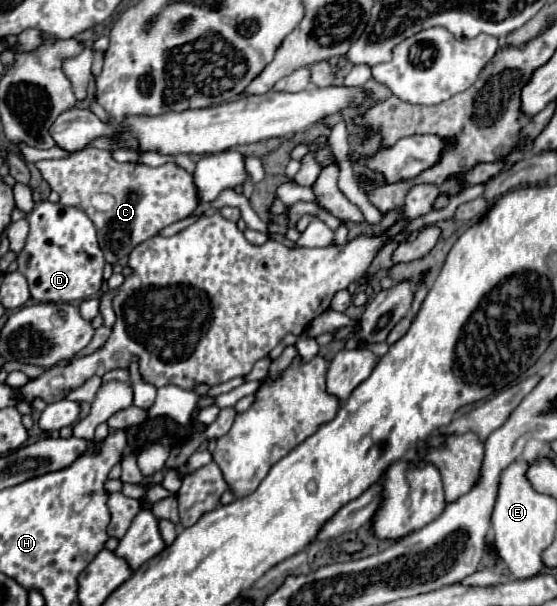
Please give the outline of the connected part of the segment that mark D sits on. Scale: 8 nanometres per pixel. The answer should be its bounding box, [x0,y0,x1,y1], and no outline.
[18,201,104,303]

